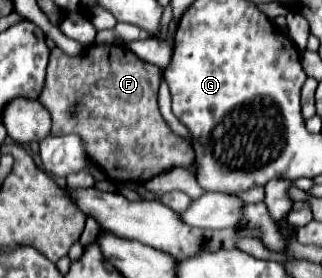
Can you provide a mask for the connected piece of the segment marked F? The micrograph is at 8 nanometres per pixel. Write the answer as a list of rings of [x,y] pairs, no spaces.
[[[93,43],[77,57],[53,49],[39,101],[51,113],[53,135],[81,135],[87,155],[113,183],[145,183],[175,167],[191,169],[195,163],[191,143],[173,133],[159,113],[159,79],[159,67],[139,61],[121,45]]]

